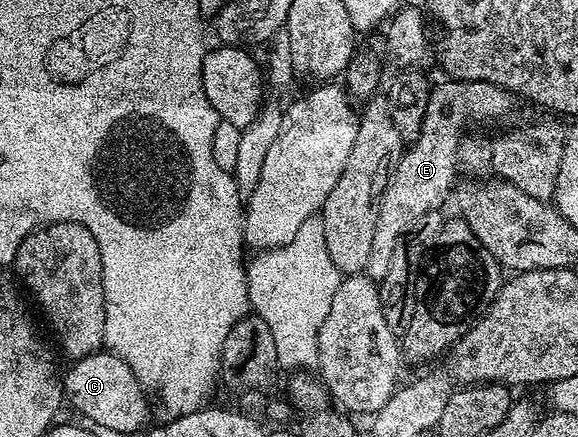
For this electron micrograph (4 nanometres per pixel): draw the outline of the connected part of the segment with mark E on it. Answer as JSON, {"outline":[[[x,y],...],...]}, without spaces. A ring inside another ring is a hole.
{"outline":[[[443,80],[443,85],[435,84],[430,90],[427,111],[424,114],[423,125],[420,127],[416,140],[409,142],[408,148],[394,164],[394,170],[390,172],[388,183],[378,200],[378,214],[376,215],[376,232],[372,234],[372,248],[368,254],[368,263],[364,270],[365,276],[371,277],[375,283],[381,283],[384,275],[388,275],[388,267],[392,264],[392,251],[396,251],[396,243],[407,232],[413,230],[418,222],[429,218],[433,209],[438,209],[446,200],[451,200],[452,190],[455,188],[454,168],[460,165],[458,149],[464,140],[465,131],[469,125],[477,121],[502,121],[514,109],[515,94],[498,85],[487,81],[455,81]]]}

